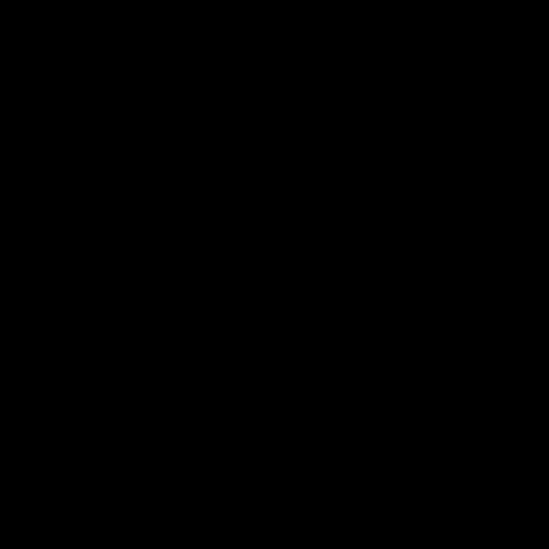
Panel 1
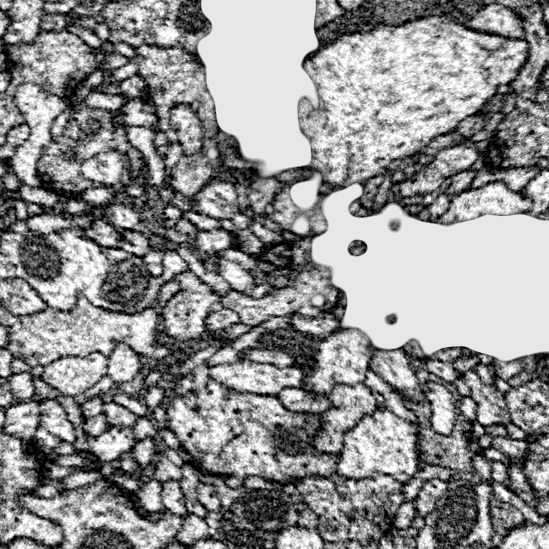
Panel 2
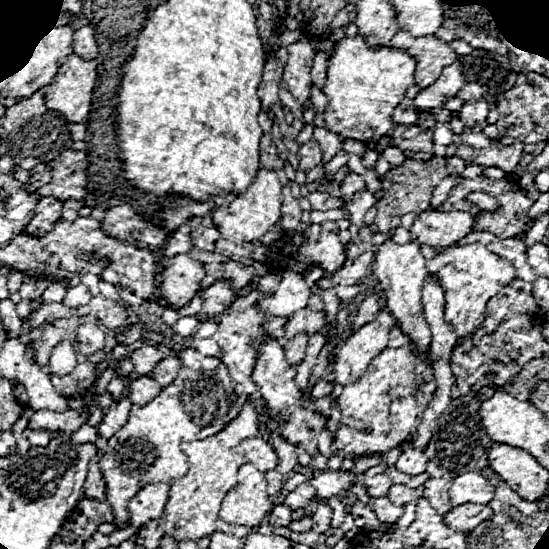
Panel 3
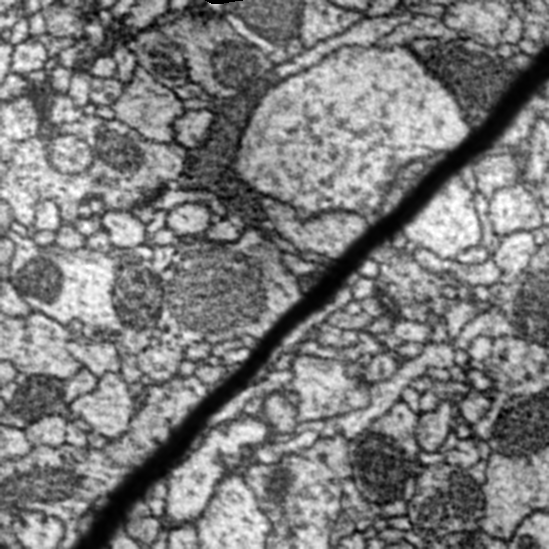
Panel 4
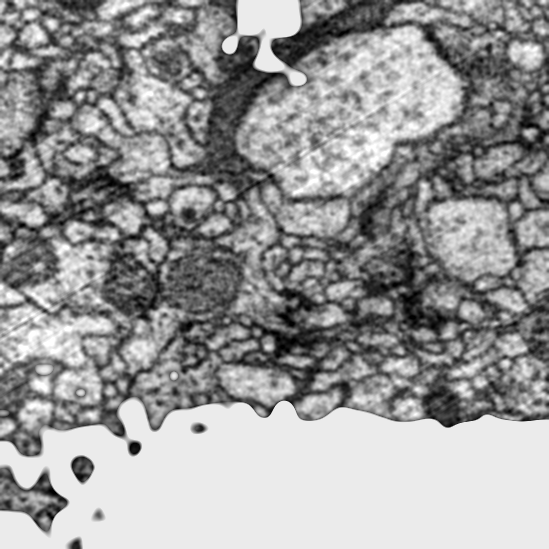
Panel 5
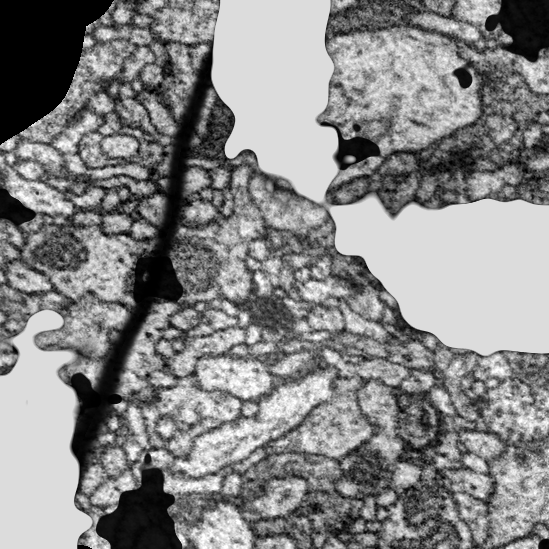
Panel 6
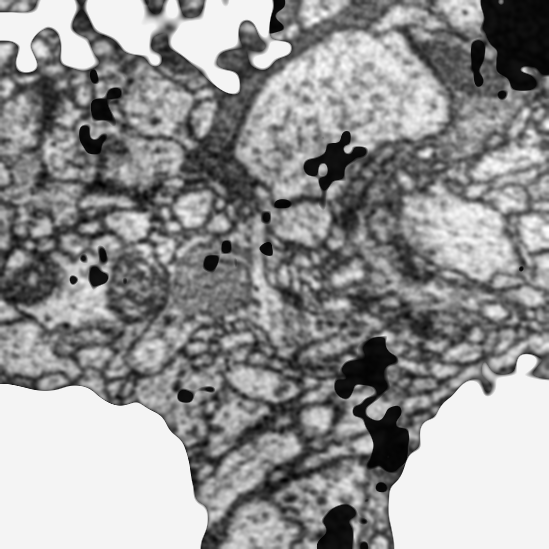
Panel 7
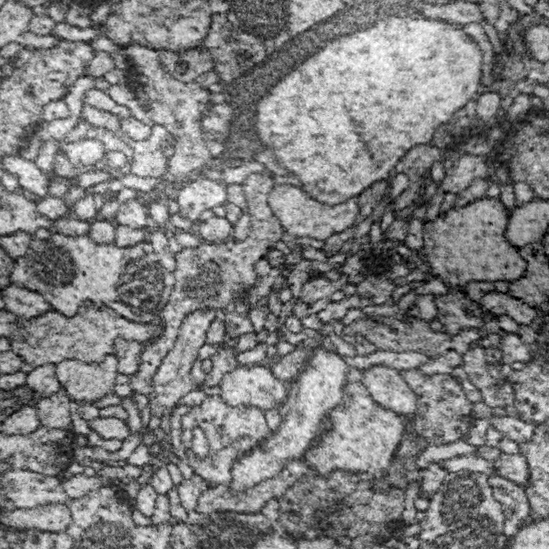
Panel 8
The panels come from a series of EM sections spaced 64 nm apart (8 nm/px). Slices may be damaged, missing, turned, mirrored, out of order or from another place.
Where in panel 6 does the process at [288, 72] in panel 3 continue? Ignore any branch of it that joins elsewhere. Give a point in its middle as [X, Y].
[484, 183]

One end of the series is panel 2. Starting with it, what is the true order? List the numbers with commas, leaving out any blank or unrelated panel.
2, 3, 8, 6, 5, 7, 4

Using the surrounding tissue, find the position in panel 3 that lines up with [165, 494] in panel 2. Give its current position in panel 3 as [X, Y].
[392, 499]

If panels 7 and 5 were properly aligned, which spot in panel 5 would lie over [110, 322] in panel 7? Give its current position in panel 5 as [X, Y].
[105, 312]

